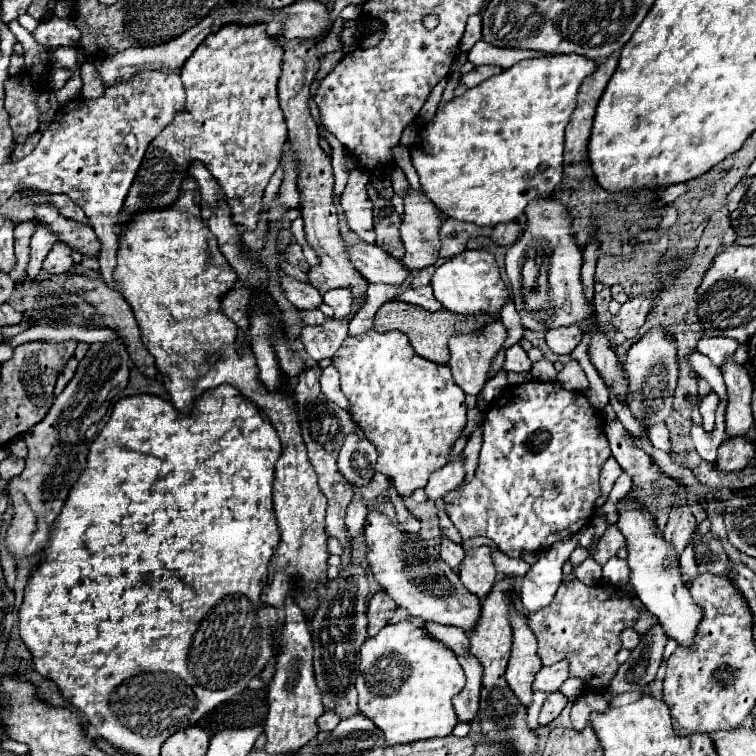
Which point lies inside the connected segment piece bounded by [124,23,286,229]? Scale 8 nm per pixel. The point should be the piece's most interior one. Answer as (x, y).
(232, 122)

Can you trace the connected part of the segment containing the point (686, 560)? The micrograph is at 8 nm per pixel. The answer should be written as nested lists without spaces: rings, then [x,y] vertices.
[[[694,541],[688,543],[688,547],[680,555],[680,571],[688,579],[696,577],[696,573],[698,573],[698,569],[696,569],[696,557],[694,557]]]

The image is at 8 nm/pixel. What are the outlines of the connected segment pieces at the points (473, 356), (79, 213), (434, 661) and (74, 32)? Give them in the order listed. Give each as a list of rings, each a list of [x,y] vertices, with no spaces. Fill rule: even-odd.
[[[492,321],[492,323],[486,323],[484,327],[480,329],[474,329],[470,333],[464,333],[464,335],[452,335],[448,339],[448,347],[450,347],[450,369],[452,369],[452,377],[456,381],[456,385],[464,391],[464,393],[470,393],[470,395],[478,395],[484,387],[484,383],[488,381],[488,373],[490,373],[490,365],[494,361],[494,357],[504,349],[504,343],[506,343],[506,337],[508,337],[508,331],[506,327],[502,325],[502,321]]]
[[[48,193],[52,205],[56,205],[56,209],[64,215],[64,217],[70,217],[74,221],[80,221],[80,223],[86,223],[86,215],[84,211],[64,193]]]
[[[408,621],[386,625],[360,649],[360,673],[356,677],[360,713],[384,733],[388,745],[450,735],[458,721],[452,697],[462,687],[464,671],[456,655]]]
[[[50,17],[38,23],[38,27],[32,31],[32,37],[44,47],[56,47],[56,45],[76,47],[80,39],[80,31],[72,25],[72,19]]]

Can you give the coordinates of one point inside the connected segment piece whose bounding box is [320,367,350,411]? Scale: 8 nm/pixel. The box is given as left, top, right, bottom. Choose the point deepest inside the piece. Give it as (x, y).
(330, 385)

